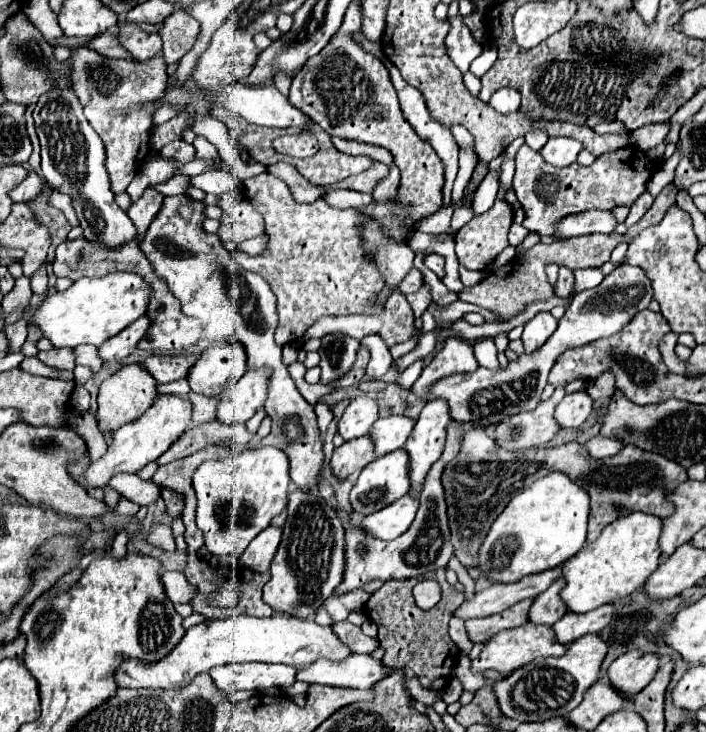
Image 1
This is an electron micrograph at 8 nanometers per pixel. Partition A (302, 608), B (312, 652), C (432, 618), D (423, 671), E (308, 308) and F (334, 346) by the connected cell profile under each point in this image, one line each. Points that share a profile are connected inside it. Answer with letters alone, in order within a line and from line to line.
A
B
C D
E
F

